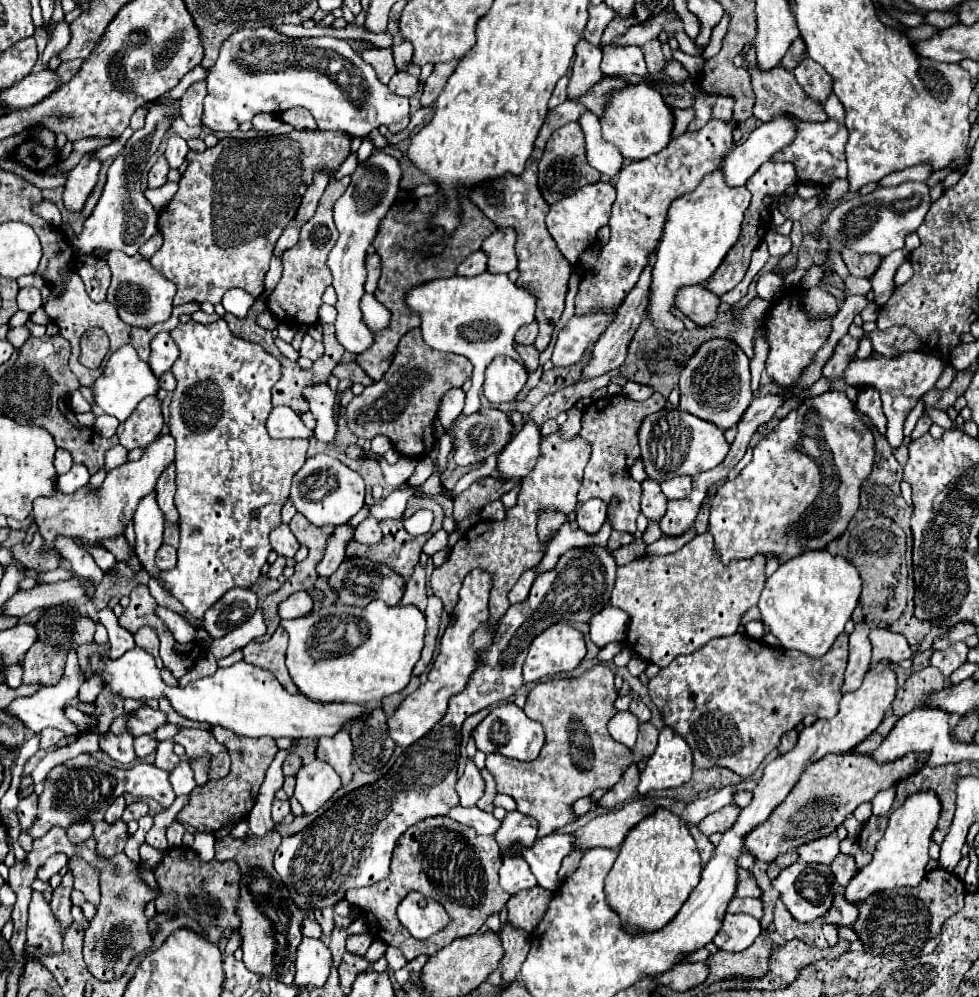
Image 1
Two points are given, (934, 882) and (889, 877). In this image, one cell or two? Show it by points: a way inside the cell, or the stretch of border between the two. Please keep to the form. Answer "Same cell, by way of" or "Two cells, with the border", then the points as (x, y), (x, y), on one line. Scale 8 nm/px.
Two cells, with the border (854, 904), (864, 901), (868, 894), (897, 887), (916, 887), (927, 874)

